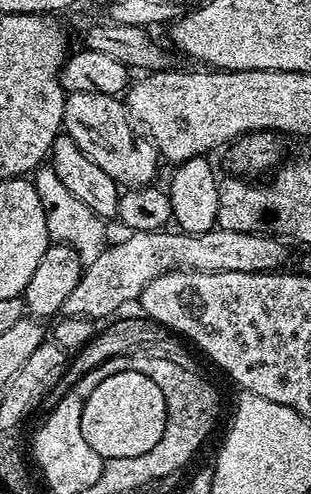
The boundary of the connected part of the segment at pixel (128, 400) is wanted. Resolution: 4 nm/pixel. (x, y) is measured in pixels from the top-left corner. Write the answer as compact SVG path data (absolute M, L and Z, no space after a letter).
M123 371L111 375L87 393L82 407L83 438L104 459L143 455L159 443L166 423L163 392L141 373Z

